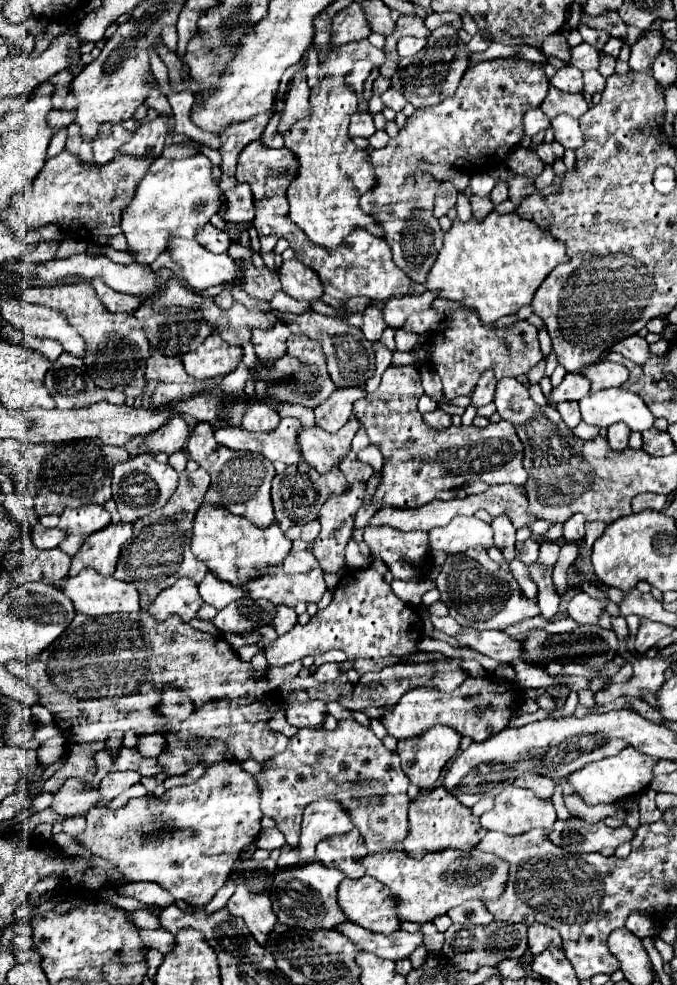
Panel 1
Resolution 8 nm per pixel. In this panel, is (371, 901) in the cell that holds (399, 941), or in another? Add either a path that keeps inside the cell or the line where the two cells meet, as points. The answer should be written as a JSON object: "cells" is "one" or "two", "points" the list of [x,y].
{"cells":"two","points":[[350,921],[363,928],[367,928],[367,930],[386,935],[401,929]]}

